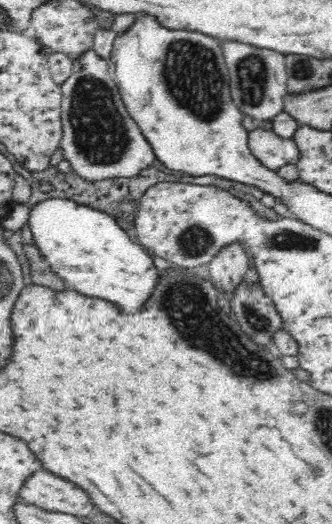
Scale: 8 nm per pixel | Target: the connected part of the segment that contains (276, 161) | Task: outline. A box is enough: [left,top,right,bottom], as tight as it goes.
[248,129,301,170]

